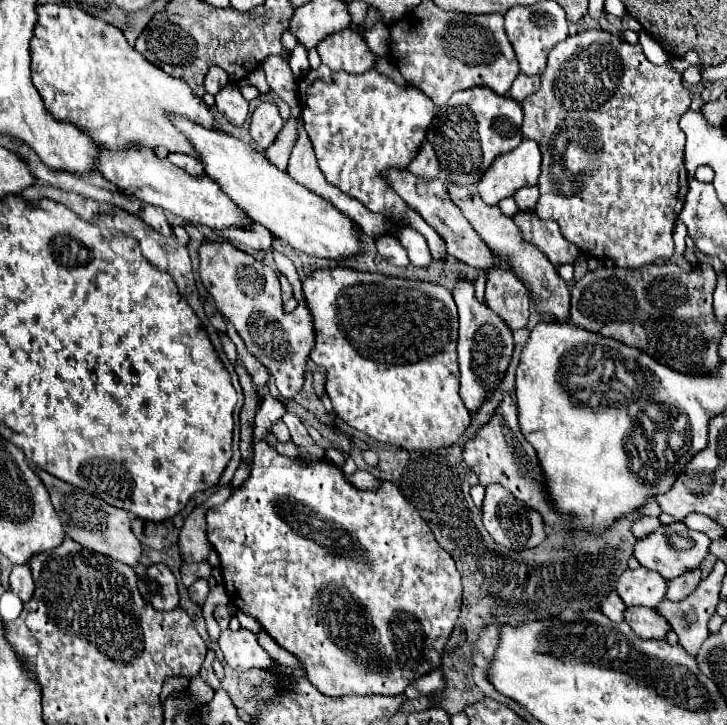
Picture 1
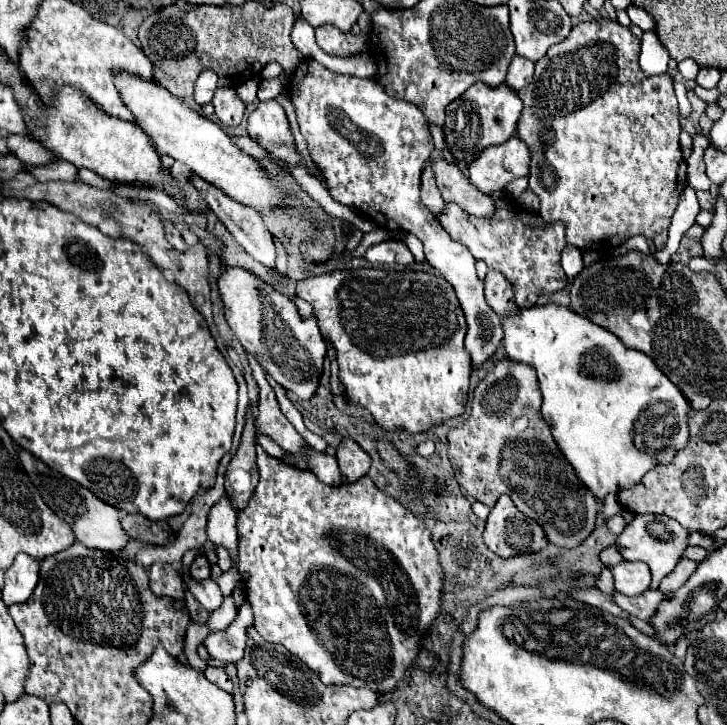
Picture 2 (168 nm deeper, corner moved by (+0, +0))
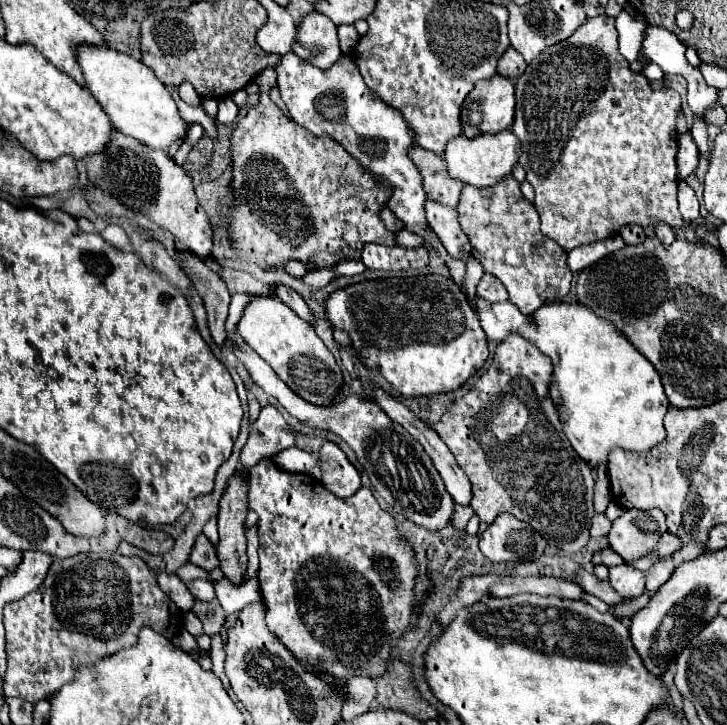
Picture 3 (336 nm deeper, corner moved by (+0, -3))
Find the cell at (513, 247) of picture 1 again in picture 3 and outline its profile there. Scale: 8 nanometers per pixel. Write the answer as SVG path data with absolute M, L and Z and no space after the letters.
M417 145L409 149L409 157L423 175L423 187L427 197L455 209L461 197L461 181L449 175L449 171L445 169L445 159Z

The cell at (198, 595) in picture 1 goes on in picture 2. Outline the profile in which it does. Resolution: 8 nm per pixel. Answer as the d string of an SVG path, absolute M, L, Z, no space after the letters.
M197 554L189 570L191 570L191 576L195 580L205 580L207 576L211 576L211 564L209 564L209 560L207 560L205 554Z

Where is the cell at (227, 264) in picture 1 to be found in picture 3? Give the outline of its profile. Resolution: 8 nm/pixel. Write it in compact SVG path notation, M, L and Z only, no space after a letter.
M253 295L245 305L245 311L237 323L237 331L241 339L245 339L245 343L273 367L281 381L311 405L329 405L341 391L343 375L335 357L327 351L313 327L299 319L297 313L293 313L277 297Z

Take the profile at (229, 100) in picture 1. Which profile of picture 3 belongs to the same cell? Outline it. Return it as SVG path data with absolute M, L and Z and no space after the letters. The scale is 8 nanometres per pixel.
M219 99L219 111L217 111L217 123L231 125L239 115L239 107L233 103L233 99Z

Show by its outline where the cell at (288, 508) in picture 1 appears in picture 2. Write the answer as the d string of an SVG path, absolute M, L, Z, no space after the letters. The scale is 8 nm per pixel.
M257 444L257 468L259 468L259 484L257 484L257 488L255 488L255 494L253 494L253 500L249 502L249 506L245 508L245 510L241 510L241 512L237 512L237 530L239 530L239 570L241 570L241 574L243 572L249 572L249 580L245 582L245 588L247 588L247 598L249 598L249 602L253 604L253 612L255 612L255 618L253 618L253 626L255 626L255 630L261 634L261 638L263 640L267 640L267 642L273 642L273 644L281 644L281 646L285 646L291 654L295 654L295 656L299 656L319 678L321 678L321 682L325 682L325 684L349 684L349 686L365 686L365 688L371 688L371 690L381 690L383 694L385 692L391 692L393 688L395 688L395 684L405 676L405 672L407 672L407 668L413 664L413 660L417 658L417 652L419 652L419 640L421 640L421 636L429 630L429 622L433 622L435 618L437 618L437 612L439 612L439 598L441 598L441 576L443 576L443 572L441 572L441 566L439 566L439 560L437 560L437 550L433 548L433 542L431 542L431 536L429 536L429 530L425 528L425 524L423 522L419 522L405 506L401 506L397 500L393 500L391 496L387 496L387 494L383 494L375 484L373 484L373 480L369 478L369 476L363 476L359 482L355 482L355 484L347 484L347 486L327 486L327 484L323 484L323 482L319 482L317 480L317 476L313 476L313 472L309 472L309 470L301 470L301 468L295 468L295 466L289 466L289 464L283 464L283 460L279 460L279 458L273 458L273 456L269 456L259 444Z

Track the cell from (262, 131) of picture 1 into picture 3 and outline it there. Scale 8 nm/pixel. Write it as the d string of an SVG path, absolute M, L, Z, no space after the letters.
M265 69L255 77L260 90L259 103L237 123L231 137L235 213L231 217L229 237L237 259L257 265L283 265L289 259L301 259L315 267L331 267L345 259L361 259L363 245L367 243L395 245L395 233L387 231L379 219L379 211L385 207L383 203L389 195L387 187L377 185L373 177L361 171L361 165L331 137L323 135L317 139L287 119L269 97L270 90L276 86L276 77L274 69Z

